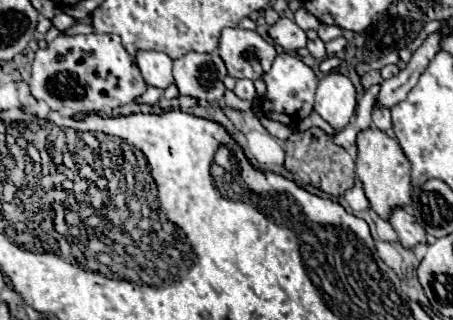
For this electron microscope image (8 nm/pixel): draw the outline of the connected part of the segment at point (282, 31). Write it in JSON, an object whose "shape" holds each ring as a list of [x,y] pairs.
{"shape":[[[282,17],[274,25],[270,25],[268,35],[284,51],[296,51],[300,47],[306,47],[306,33],[292,19],[286,19],[286,17]]]}

